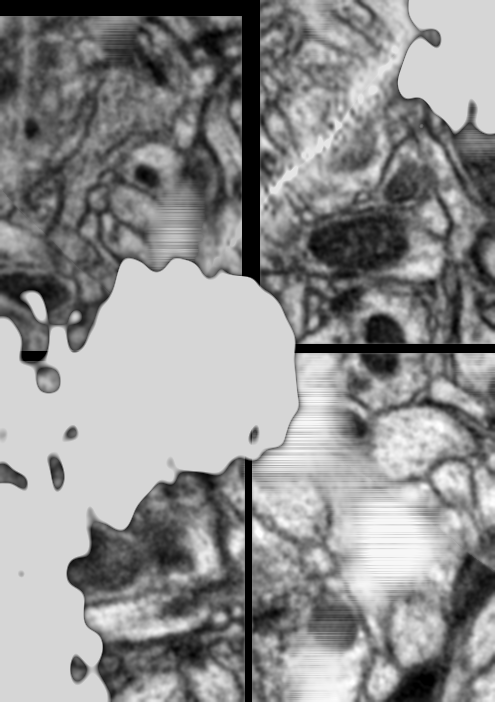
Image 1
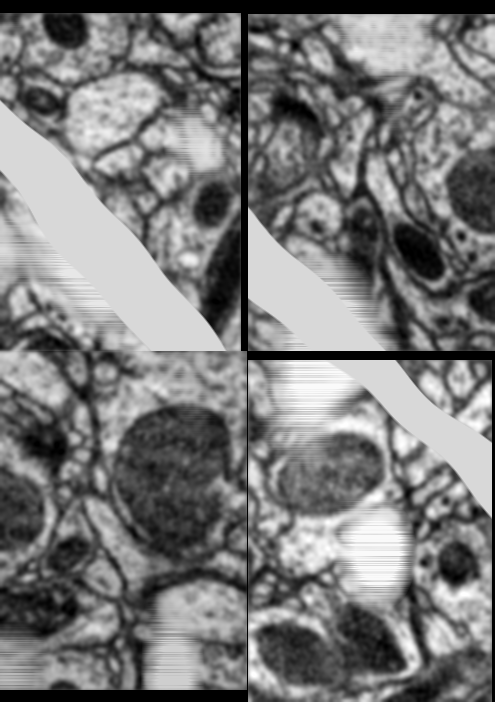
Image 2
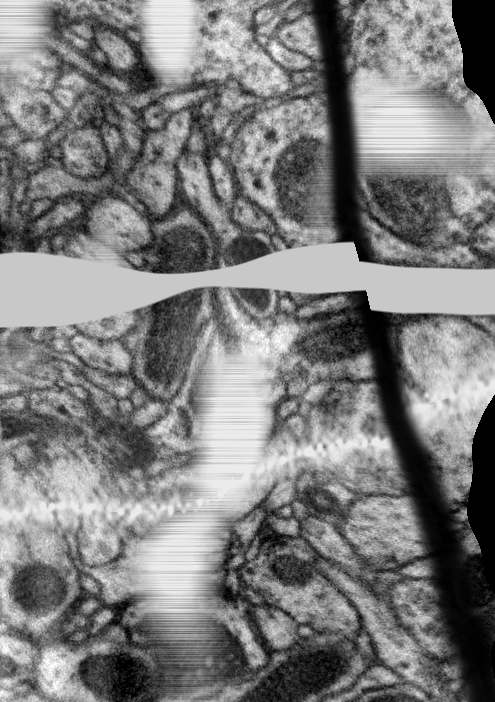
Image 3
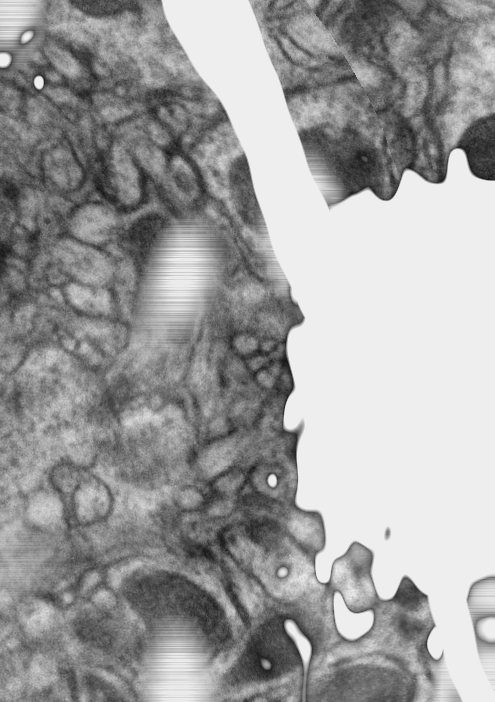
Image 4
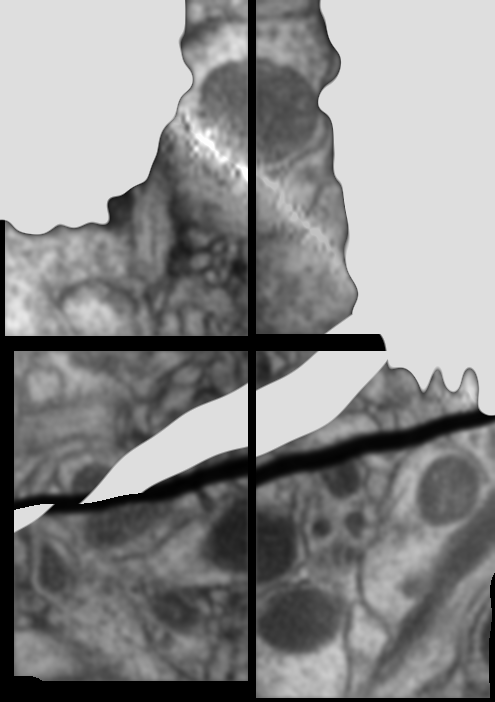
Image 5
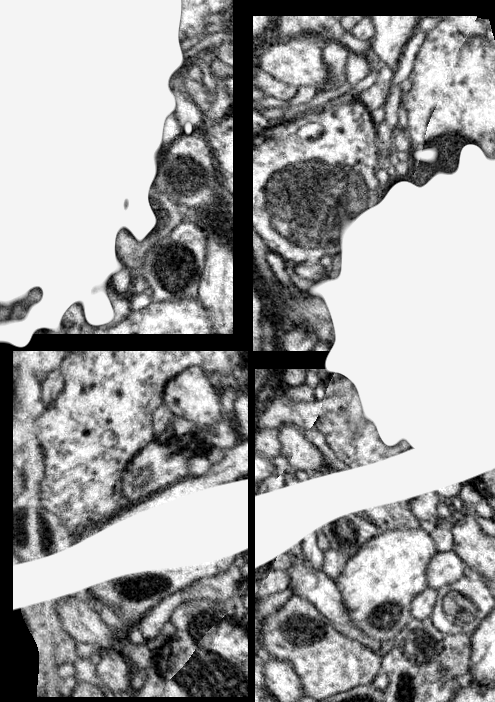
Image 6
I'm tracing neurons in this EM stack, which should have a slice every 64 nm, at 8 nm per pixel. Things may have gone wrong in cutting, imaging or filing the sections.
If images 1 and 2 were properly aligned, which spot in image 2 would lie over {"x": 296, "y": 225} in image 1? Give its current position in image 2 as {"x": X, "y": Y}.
{"x": 457, "y": 286}

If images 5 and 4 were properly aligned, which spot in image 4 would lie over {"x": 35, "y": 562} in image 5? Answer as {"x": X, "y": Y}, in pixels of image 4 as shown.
{"x": 82, "y": 694}

